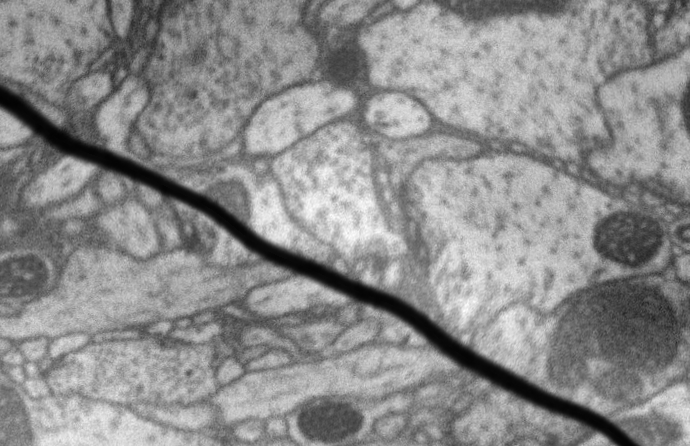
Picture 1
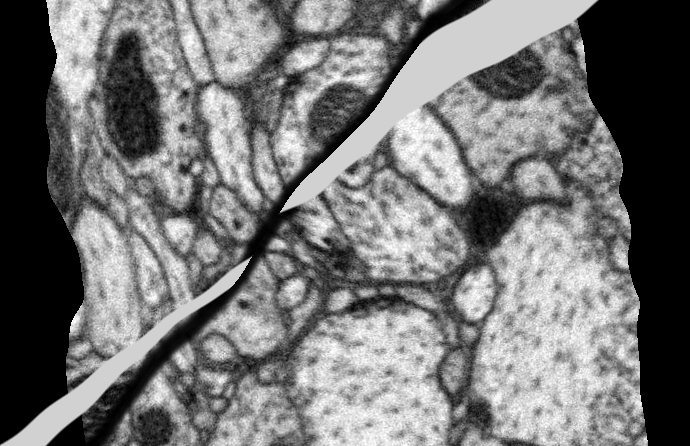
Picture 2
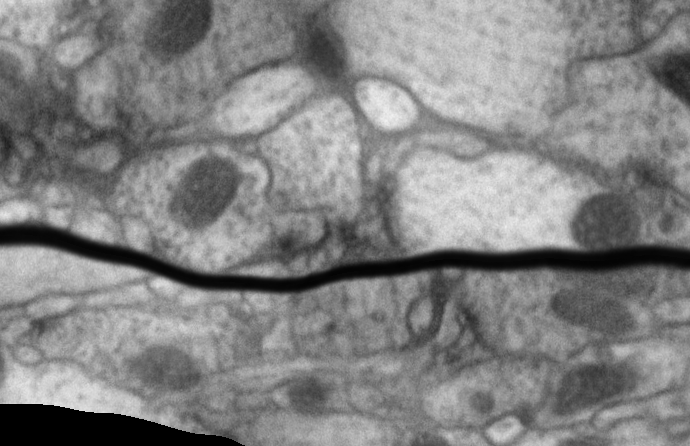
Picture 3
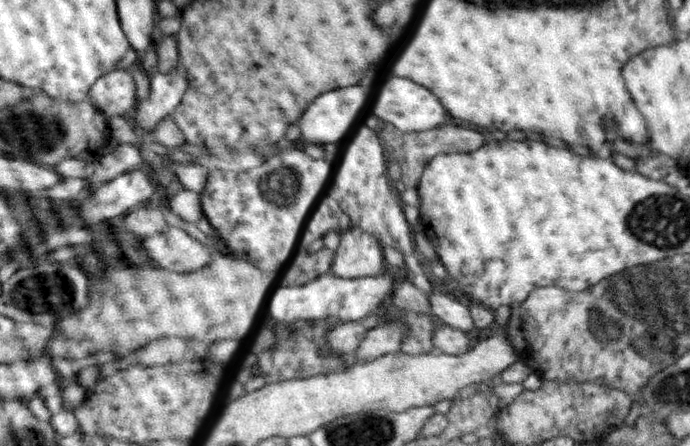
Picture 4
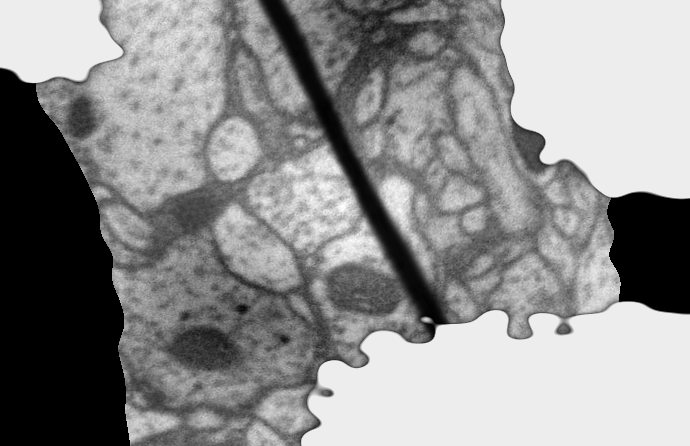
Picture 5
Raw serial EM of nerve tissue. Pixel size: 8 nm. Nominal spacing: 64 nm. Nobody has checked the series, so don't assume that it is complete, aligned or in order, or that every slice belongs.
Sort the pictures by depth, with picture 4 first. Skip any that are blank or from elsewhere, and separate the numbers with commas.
4, 1, 5, 3, 2

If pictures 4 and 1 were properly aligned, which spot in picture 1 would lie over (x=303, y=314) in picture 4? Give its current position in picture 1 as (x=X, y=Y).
(x=292, y=304)

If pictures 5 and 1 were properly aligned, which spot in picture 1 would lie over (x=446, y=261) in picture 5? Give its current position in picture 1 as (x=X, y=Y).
(x=256, y=329)

